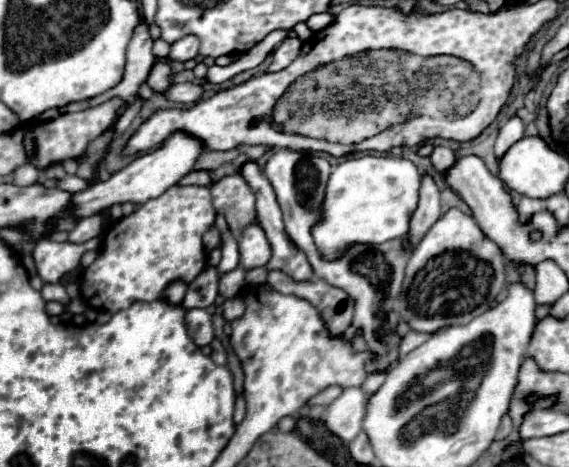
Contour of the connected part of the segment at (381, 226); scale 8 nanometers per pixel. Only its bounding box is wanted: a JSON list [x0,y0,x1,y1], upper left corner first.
[312,155,420,255]

